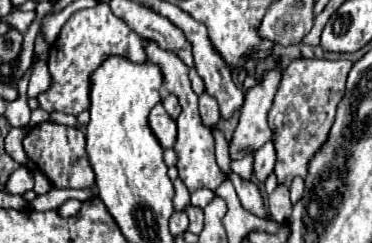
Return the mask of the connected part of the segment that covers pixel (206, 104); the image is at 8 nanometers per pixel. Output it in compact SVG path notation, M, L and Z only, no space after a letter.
M203 93L199 97L199 113L201 113L201 121L205 127L209 129L215 129L217 123L219 123L219 105L213 97L209 97L207 93Z

